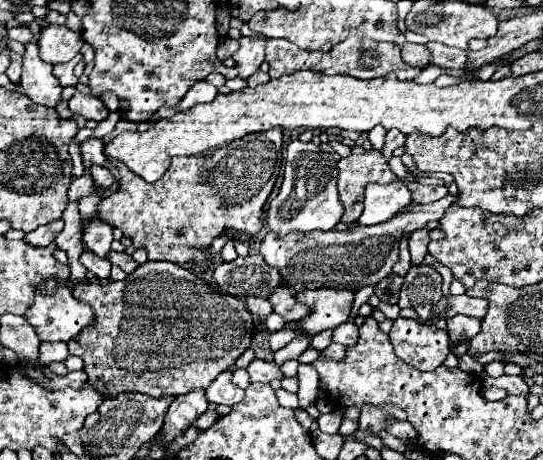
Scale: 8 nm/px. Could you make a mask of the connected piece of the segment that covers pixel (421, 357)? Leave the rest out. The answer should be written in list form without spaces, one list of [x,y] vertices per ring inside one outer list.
[[[395,319],[389,341],[401,361],[421,371],[437,369],[449,355],[448,334],[417,319]]]

